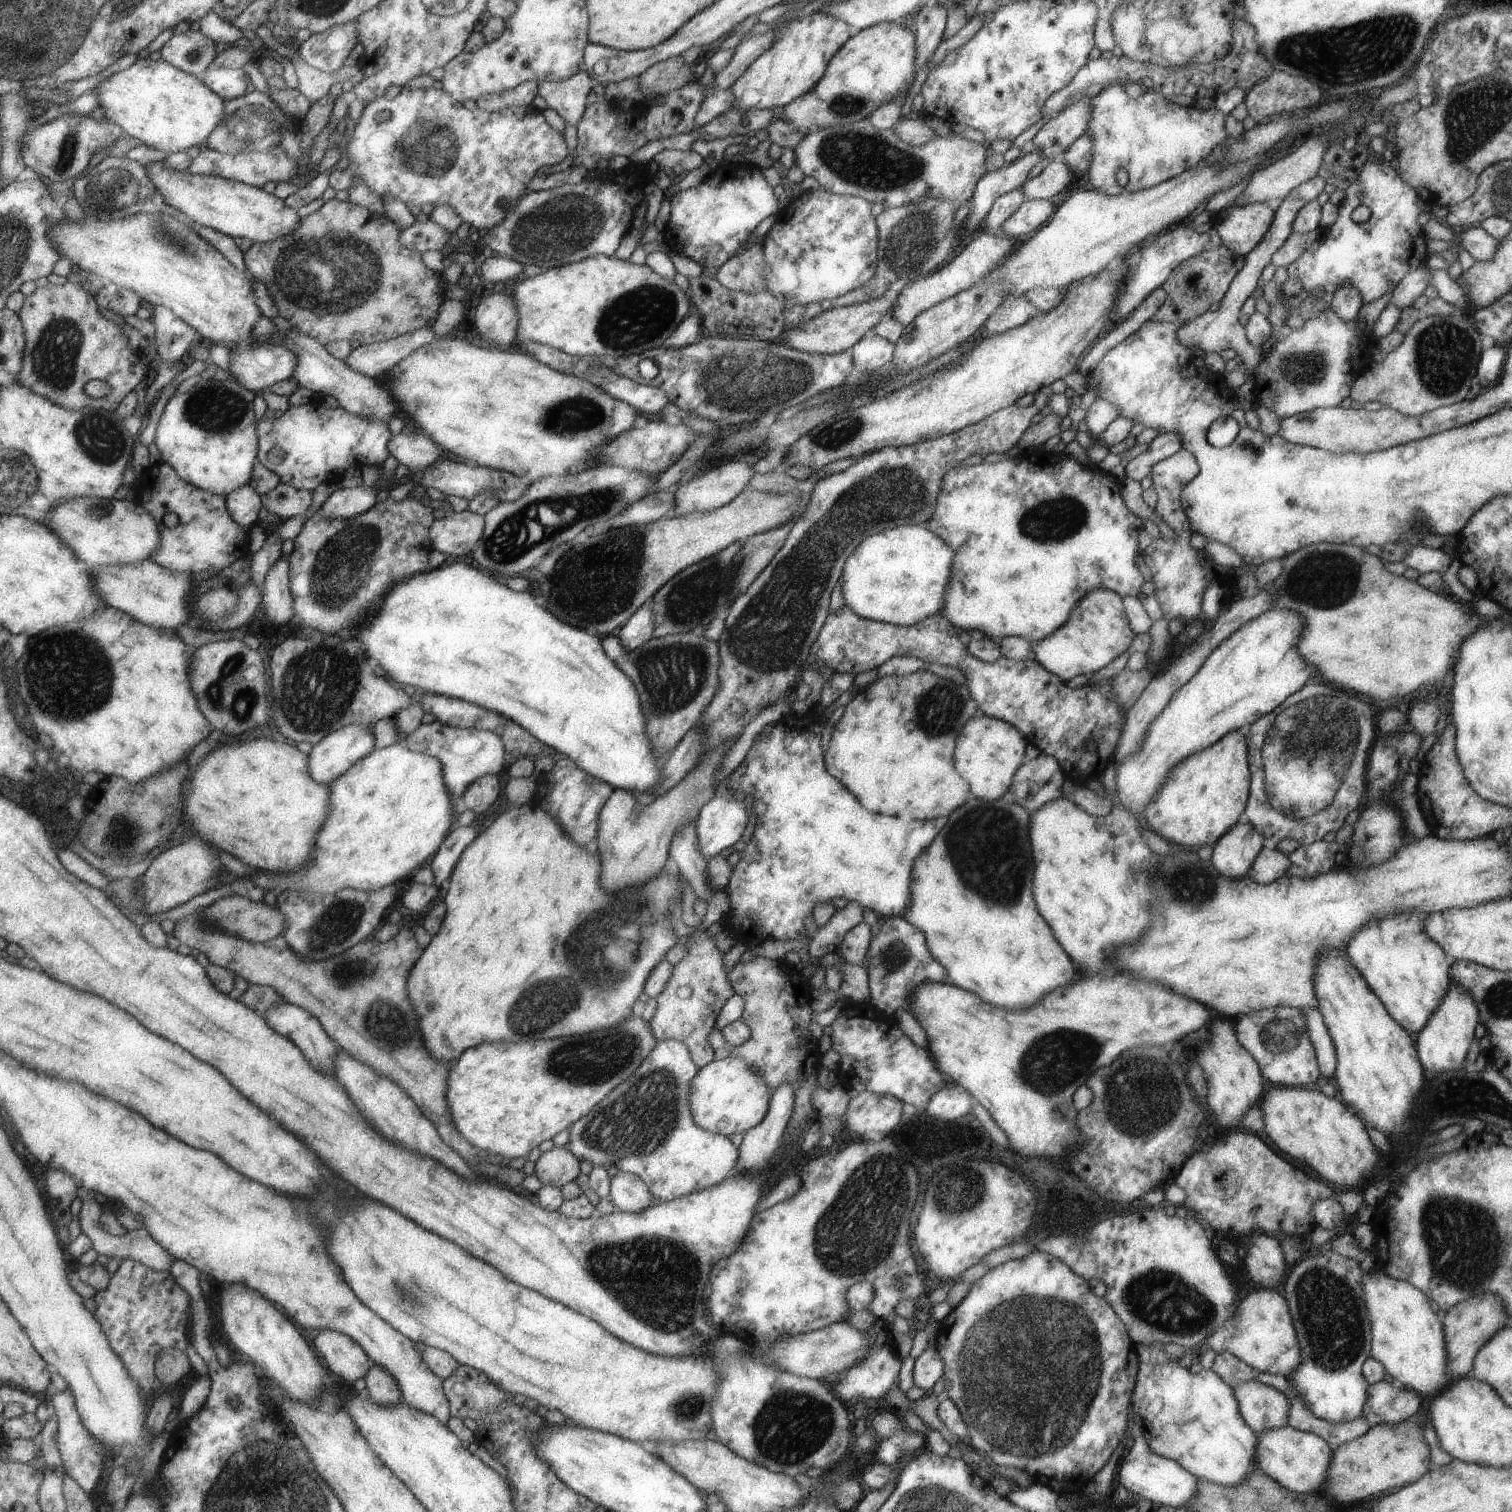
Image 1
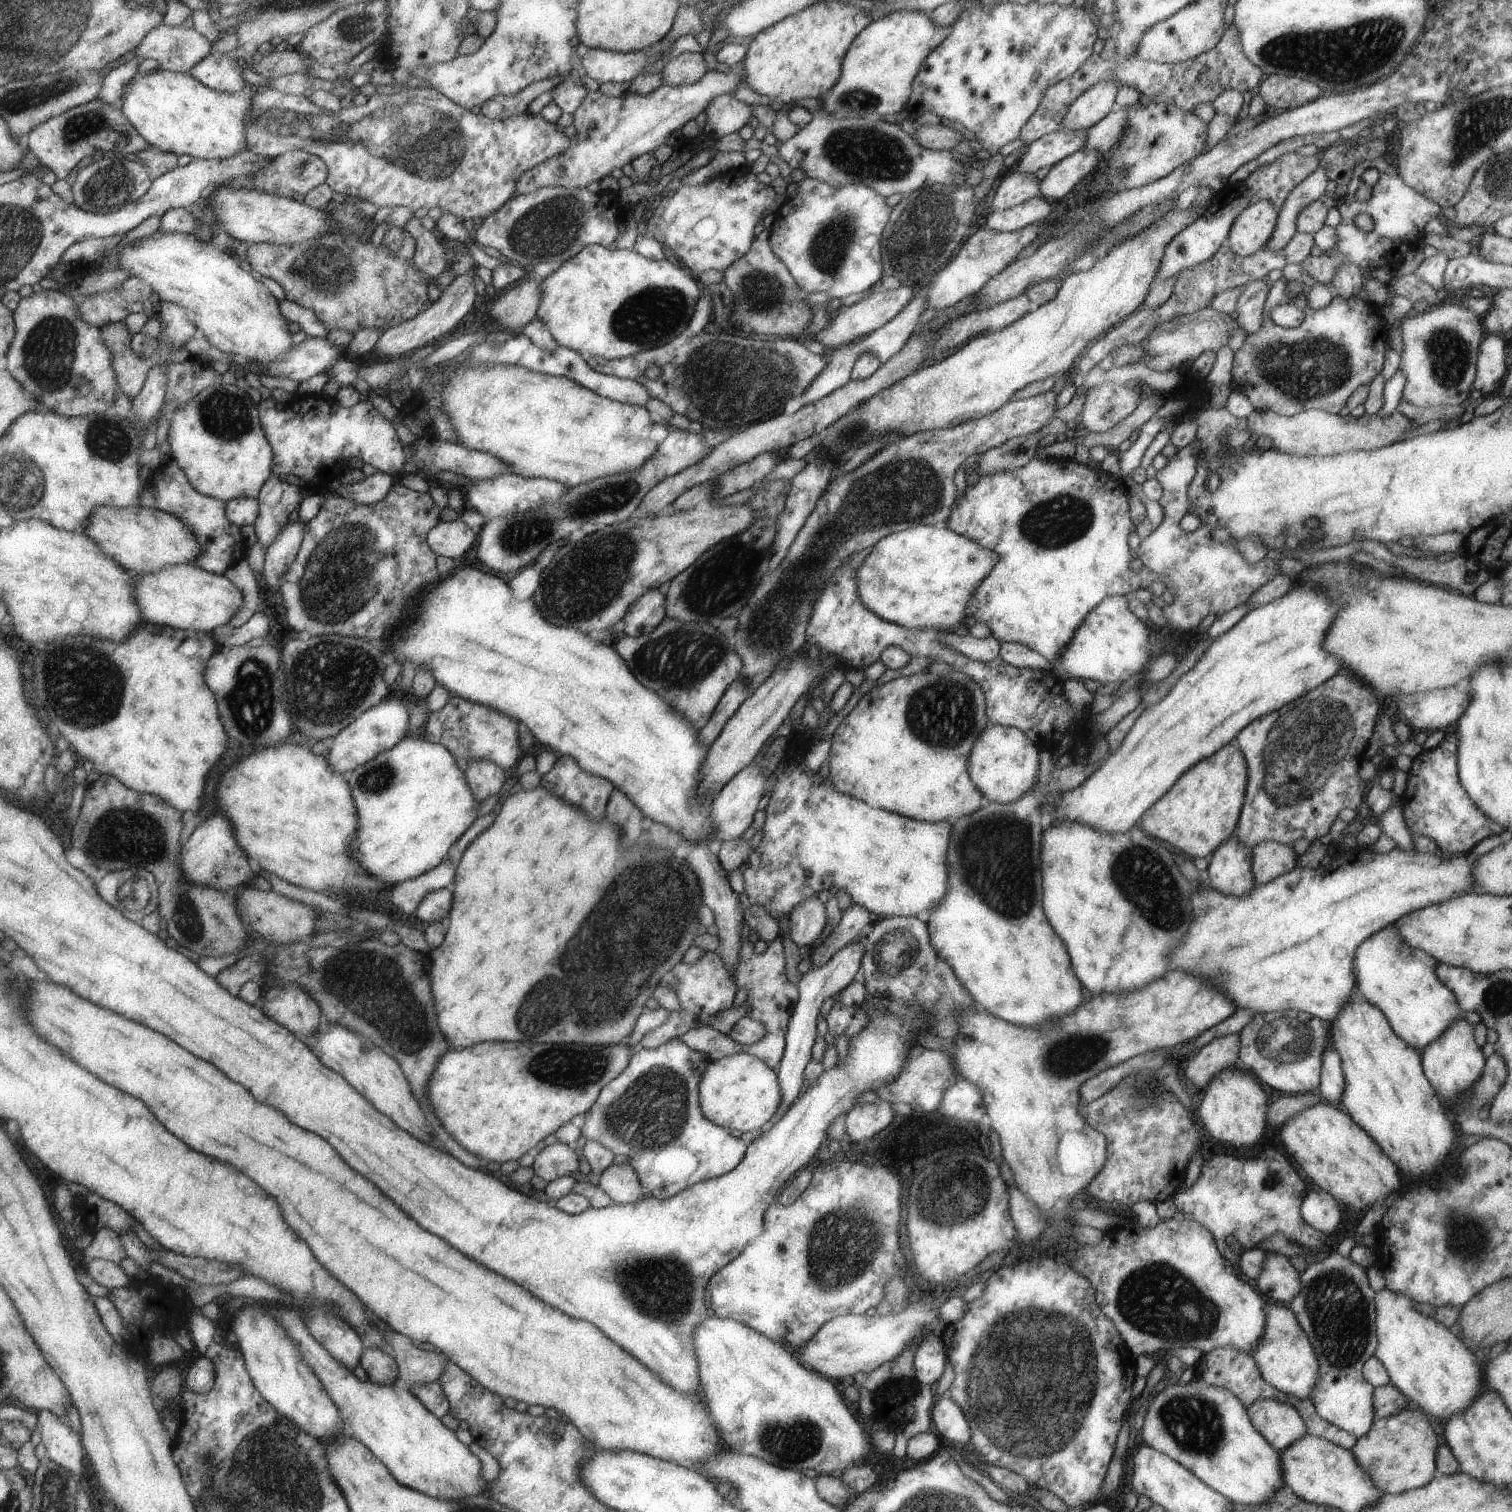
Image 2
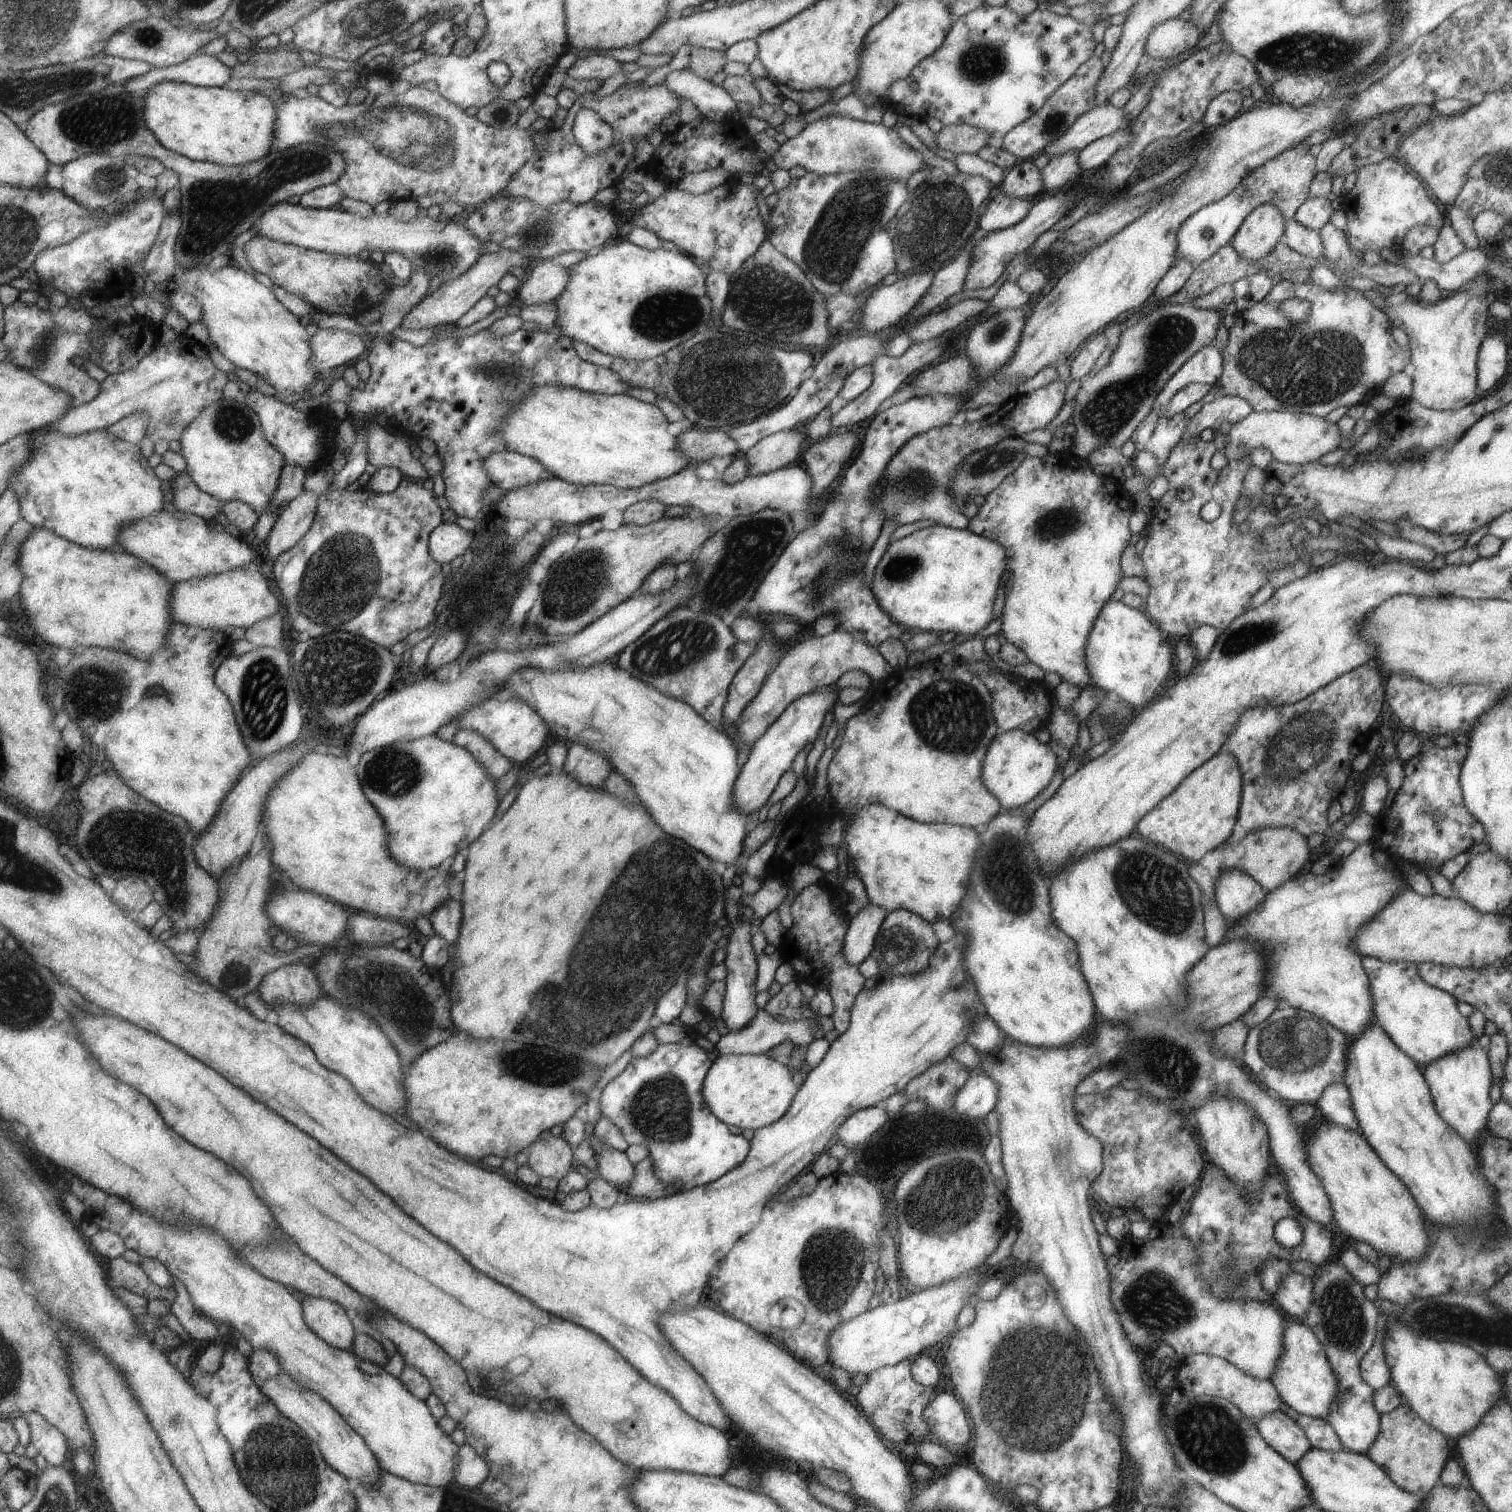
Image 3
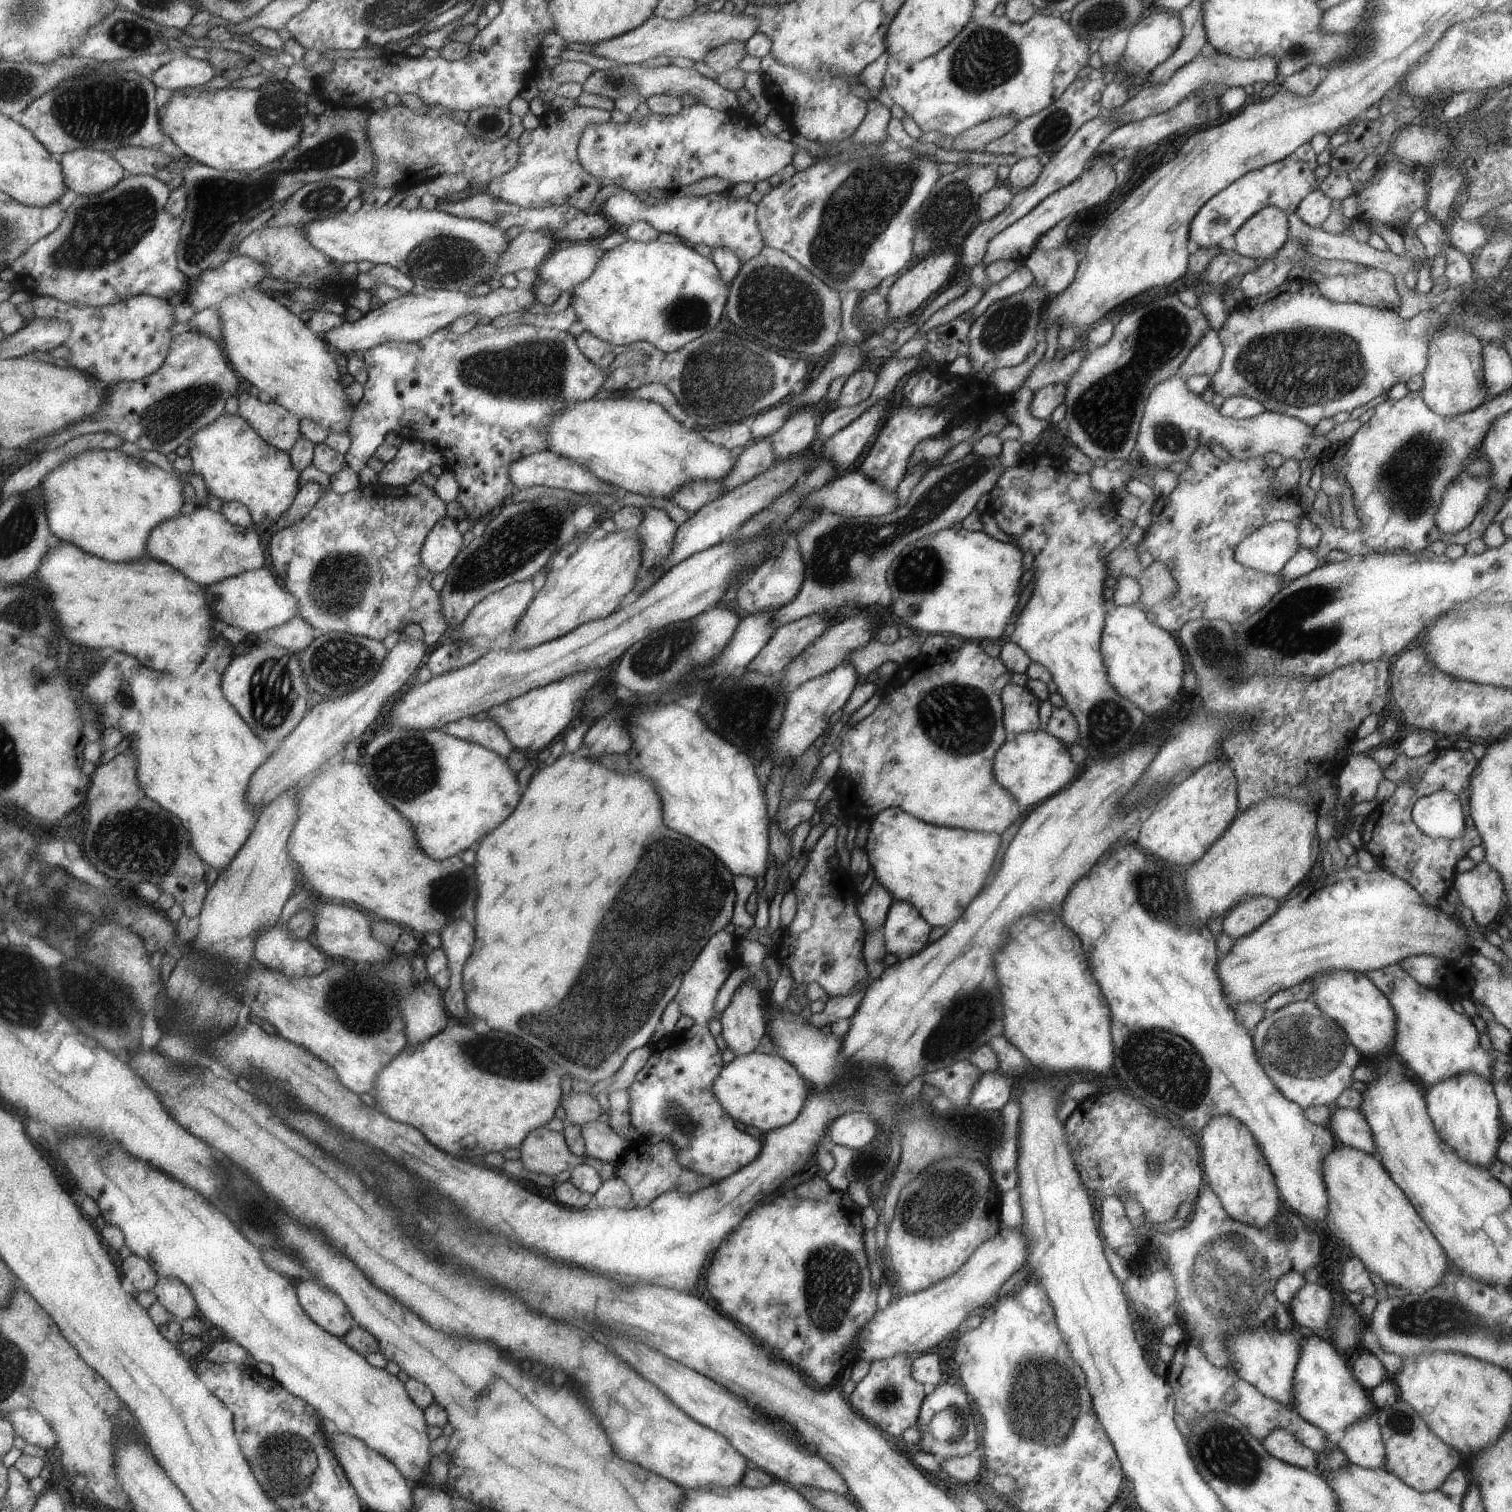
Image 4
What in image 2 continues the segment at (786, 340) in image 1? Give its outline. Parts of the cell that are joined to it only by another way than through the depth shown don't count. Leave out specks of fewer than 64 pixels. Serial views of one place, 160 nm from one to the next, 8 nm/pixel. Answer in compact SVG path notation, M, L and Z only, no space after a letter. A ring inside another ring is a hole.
M903 285L892 291L886 291L881 288L879 291L871 293L868 297L854 302L852 305L840 305L835 314L829 318L826 327L811 335L811 337L813 340L817 340L819 344L823 344L826 351L853 343L855 340L861 339L883 326L890 318L893 318L909 302L914 292L914 288L904 287Z

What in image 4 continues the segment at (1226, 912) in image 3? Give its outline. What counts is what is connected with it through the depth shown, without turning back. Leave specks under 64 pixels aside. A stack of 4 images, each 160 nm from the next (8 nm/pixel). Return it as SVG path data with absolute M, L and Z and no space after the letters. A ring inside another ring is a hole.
M1253 896L1239 904L1235 904L1225 916L1223 916L1223 930L1233 940L1244 934L1249 934L1259 924L1265 922L1277 909L1275 900L1265 896Z

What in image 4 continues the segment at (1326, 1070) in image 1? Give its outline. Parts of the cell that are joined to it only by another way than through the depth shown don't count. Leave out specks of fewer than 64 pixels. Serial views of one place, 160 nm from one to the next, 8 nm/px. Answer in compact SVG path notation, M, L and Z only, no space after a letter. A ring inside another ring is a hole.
M1336 1105L1330 1109L1332 1112L1328 1124L1336 1140L1379 1159L1374 1152L1375 1145L1369 1125L1360 1110Z

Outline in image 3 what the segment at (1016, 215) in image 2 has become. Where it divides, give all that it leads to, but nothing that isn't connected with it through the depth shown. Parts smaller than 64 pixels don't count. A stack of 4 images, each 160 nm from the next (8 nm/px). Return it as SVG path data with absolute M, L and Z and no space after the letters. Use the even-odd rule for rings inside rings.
M1001 191L988 199L987 205L981 210L978 228L986 232L1004 229L1023 220L1033 201L1030 199L1011 198Z

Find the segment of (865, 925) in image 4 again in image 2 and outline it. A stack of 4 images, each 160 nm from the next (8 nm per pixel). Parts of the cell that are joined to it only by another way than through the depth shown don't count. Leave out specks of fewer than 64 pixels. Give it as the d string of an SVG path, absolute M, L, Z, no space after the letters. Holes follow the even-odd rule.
M863 939L859 943L853 943L840 948L831 955L825 964L820 967L812 967L801 975L796 985L798 999L794 1004L791 1016L789 1017L785 1031L785 1046L782 1052L779 1068L776 1070L777 1082L781 1093L778 1109L770 1124L773 1124L788 1108L795 1102L803 1086L803 1068L811 1060L811 1046L815 1040L815 1022L819 1016L819 1008L826 998L834 999L843 990L859 970L860 960L865 951Z

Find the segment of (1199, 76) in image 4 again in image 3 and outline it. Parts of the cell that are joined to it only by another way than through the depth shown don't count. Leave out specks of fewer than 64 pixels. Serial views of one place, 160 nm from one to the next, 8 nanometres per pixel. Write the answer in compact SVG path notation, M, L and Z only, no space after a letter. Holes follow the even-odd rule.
M1105 105L1094 106L1091 110L1080 114L1061 136L1052 140L1042 148L1042 154L1047 154L1050 159L1065 154L1066 152L1079 152L1086 144L1097 140L1099 137L1111 135L1116 130L1122 130L1131 121L1122 115L1122 108Z

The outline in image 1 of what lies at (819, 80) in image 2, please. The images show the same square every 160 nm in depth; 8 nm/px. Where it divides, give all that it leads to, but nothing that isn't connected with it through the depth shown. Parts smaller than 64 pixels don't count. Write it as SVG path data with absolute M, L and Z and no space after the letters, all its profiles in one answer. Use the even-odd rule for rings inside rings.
M819 12L799 18L788 24L779 24L773 31L776 39L761 53L737 80L730 84L732 108L772 109L785 106L790 100L807 92L823 76L830 56L849 38L854 30L842 20L822 15Z

